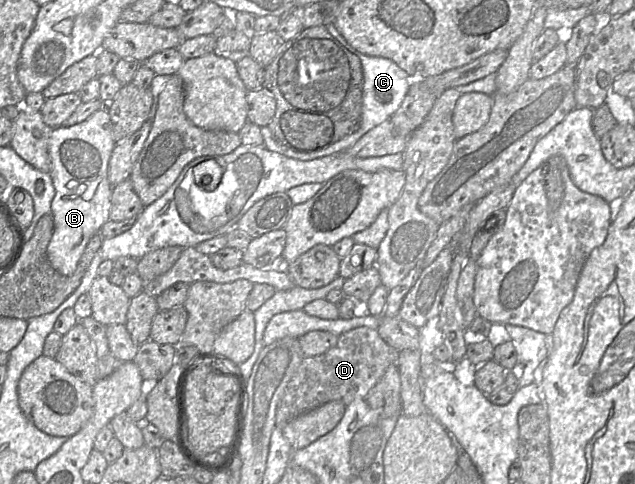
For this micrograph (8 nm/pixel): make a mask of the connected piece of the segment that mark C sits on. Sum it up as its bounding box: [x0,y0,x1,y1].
[314,24,413,159]

